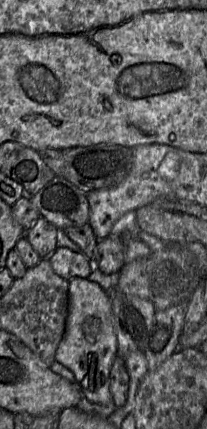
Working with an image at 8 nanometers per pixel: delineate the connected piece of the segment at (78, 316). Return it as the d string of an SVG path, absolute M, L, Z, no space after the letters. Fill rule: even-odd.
M88 279L69 280L68 316L64 335L55 353L55 361L73 373L83 396L88 401L108 404L113 400L110 391L110 370L117 355L118 344L110 293Z

